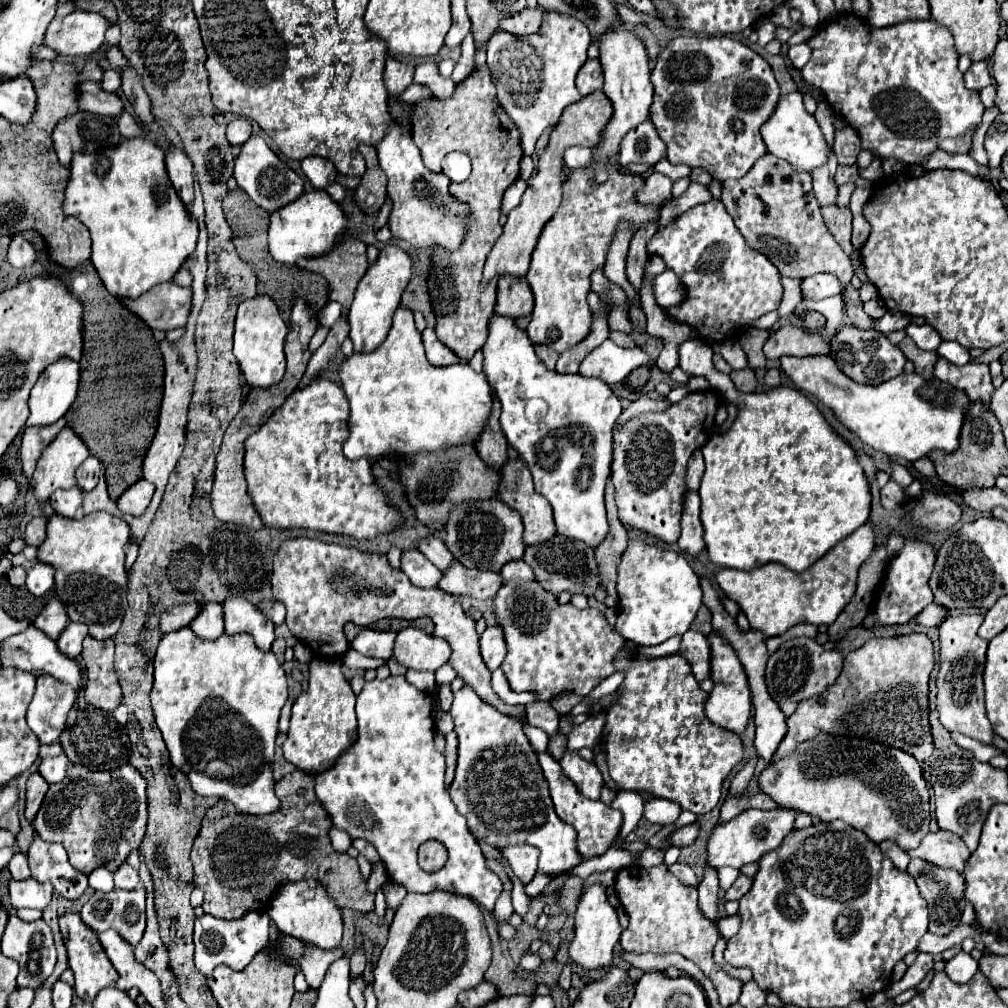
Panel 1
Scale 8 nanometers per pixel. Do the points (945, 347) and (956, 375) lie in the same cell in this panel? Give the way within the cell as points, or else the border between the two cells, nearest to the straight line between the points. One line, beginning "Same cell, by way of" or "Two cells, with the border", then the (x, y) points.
Two cells, with the border (941, 357), (944, 357), (946, 360), (952, 362), (952, 364), (957, 364), (958, 366), (964, 366), (964, 364), (968, 364), (968, 362), (971, 361)

